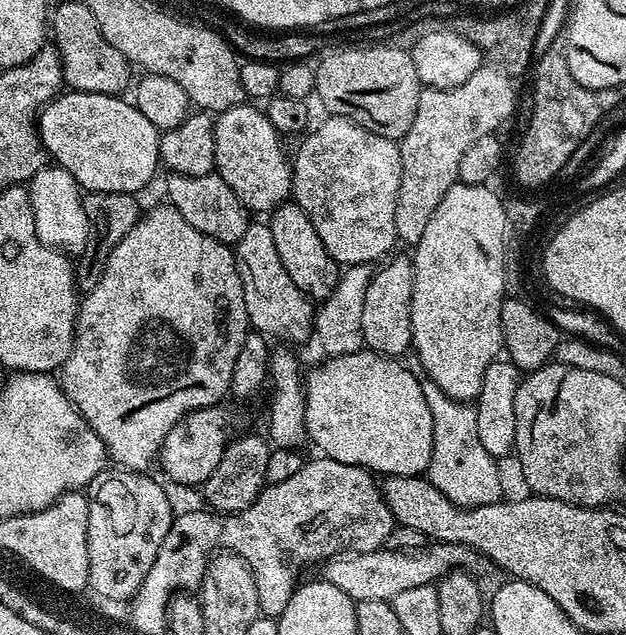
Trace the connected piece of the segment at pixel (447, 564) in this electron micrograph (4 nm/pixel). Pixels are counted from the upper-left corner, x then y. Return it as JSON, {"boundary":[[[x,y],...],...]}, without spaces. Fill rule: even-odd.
{"boundary":[[[433,542],[415,551],[390,551],[379,549],[368,553],[340,555],[329,558],[324,564],[323,578],[339,587],[345,594],[355,600],[392,601],[397,594],[416,586],[431,585],[440,581],[447,574],[458,570],[473,570],[474,564],[480,560],[475,550],[466,545],[444,544]]]}

